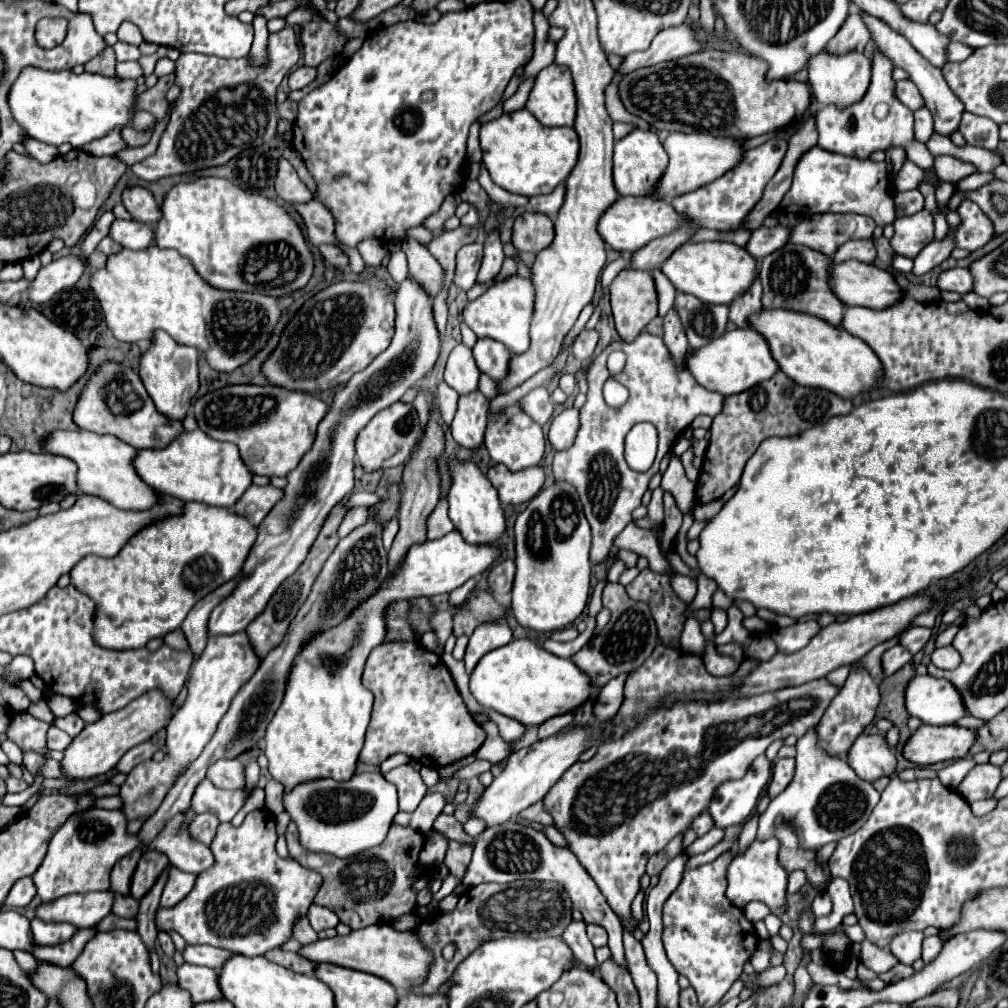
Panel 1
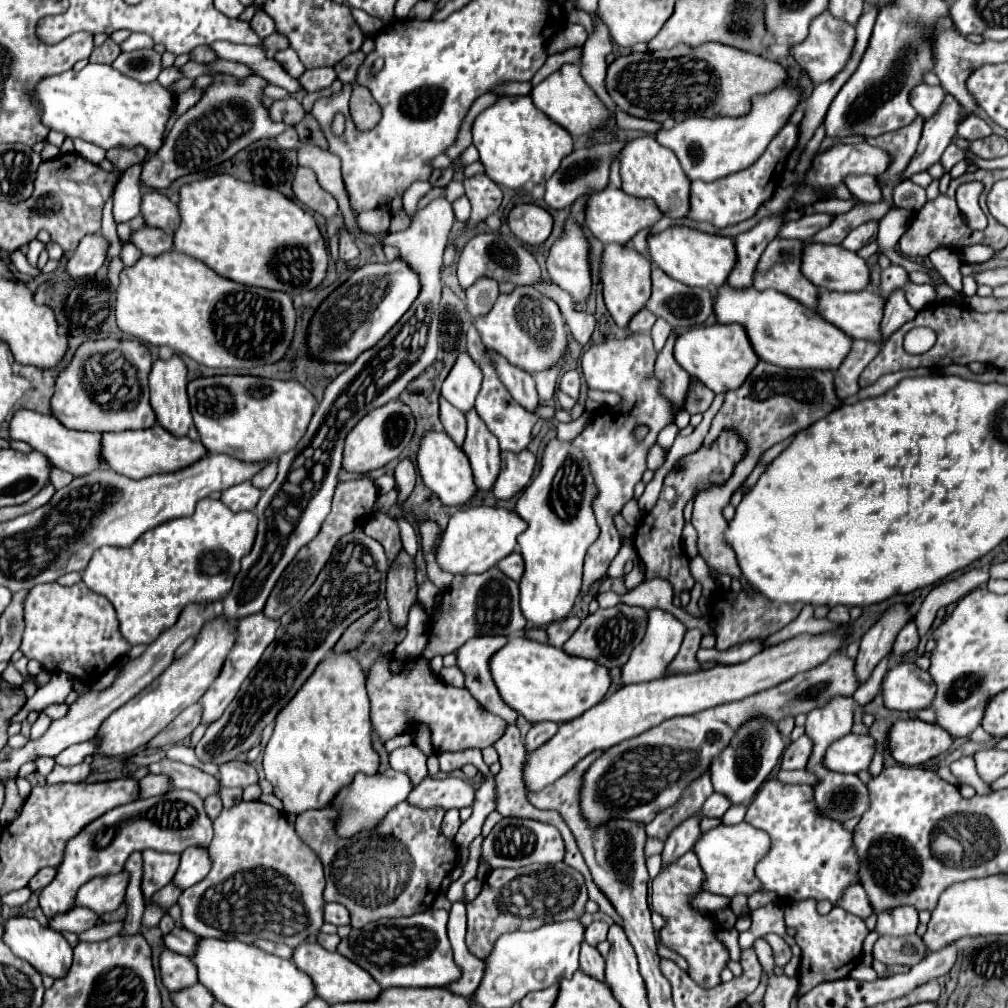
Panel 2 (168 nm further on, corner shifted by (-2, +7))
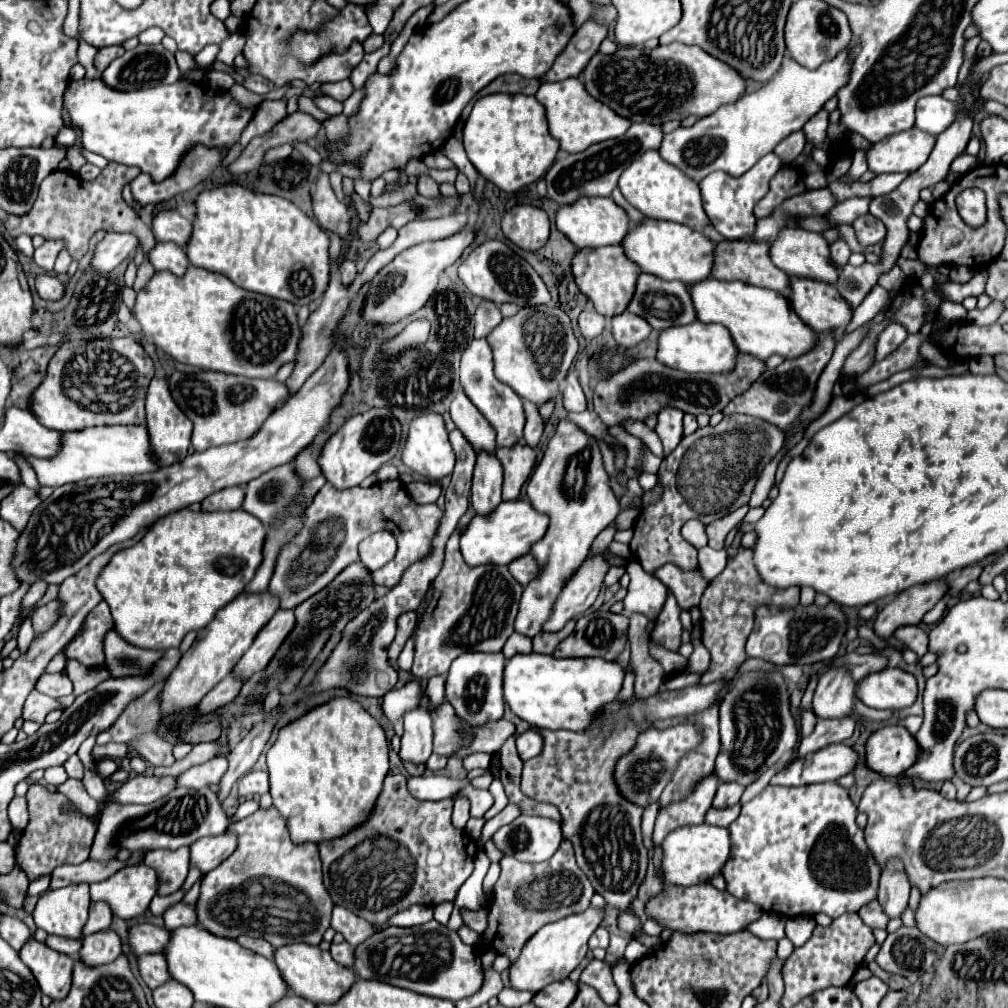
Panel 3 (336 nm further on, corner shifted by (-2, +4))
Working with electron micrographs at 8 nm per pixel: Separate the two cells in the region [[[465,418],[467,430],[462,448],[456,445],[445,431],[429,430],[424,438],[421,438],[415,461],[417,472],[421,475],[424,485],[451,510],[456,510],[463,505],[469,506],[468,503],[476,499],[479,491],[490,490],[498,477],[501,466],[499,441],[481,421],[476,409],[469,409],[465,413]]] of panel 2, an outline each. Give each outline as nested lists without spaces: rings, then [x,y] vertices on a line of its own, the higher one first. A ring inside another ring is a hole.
[[[475,408],[469,409],[465,418],[467,430],[462,450],[471,463],[476,487],[484,492],[493,487],[500,471],[499,441],[489,432]]]
[[[435,430],[425,433],[419,446],[415,466],[417,466],[417,472],[421,475],[424,485],[451,510],[456,510],[463,505],[469,506],[468,503],[476,499],[479,490],[476,487],[471,463],[464,450],[456,445],[452,437],[449,437],[445,431]]]

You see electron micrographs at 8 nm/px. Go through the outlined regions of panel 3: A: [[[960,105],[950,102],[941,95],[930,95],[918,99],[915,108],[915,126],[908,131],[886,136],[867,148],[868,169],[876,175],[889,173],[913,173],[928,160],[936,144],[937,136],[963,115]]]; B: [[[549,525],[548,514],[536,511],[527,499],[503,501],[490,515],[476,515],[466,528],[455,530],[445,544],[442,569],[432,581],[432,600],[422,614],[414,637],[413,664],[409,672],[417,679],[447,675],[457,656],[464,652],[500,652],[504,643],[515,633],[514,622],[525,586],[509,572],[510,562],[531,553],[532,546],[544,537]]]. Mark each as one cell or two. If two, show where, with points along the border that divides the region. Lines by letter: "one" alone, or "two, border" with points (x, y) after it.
A: two, border (915, 126), (932, 133), (936, 137)
B: two, border (465, 528), (460, 534), (458, 545), (466, 562), (472, 566), (483, 563), (506, 565)

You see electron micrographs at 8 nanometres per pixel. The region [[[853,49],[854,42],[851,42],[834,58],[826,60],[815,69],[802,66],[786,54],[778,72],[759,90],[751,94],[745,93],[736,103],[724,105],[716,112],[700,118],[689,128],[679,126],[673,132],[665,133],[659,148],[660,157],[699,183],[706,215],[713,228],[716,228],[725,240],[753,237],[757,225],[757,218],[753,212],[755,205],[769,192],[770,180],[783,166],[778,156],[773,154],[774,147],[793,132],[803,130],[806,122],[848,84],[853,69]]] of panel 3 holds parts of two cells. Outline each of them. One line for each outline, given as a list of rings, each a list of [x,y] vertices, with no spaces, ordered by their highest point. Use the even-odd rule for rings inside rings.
[[[851,42],[815,69],[802,66],[786,54],[778,72],[759,90],[745,93],[736,103],[724,105],[689,128],[679,126],[665,133],[659,148],[660,157],[697,183],[715,171],[735,177],[745,174],[766,154],[773,153],[781,140],[803,130],[806,122],[848,84],[853,69],[853,49],[854,42]]]
[[[770,153],[741,176],[735,177],[726,172],[715,171],[699,182],[706,215],[713,228],[716,228],[725,240],[753,237],[757,225],[757,218],[753,212],[755,205],[769,192],[769,182],[782,166],[783,163],[779,161],[778,156]]]

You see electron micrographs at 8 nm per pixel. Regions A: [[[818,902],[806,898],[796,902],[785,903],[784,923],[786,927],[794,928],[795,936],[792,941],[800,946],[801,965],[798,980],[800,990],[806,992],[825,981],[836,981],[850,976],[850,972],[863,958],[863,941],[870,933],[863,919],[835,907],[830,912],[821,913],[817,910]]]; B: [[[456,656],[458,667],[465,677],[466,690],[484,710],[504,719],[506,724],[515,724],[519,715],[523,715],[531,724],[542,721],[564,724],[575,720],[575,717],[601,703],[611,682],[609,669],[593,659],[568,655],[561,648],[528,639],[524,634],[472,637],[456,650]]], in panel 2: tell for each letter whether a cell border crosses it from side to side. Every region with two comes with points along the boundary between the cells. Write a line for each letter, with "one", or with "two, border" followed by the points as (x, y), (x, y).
A: one
B: two, border (510, 637), (490, 657), (488, 667), (499, 696), (518, 715)

